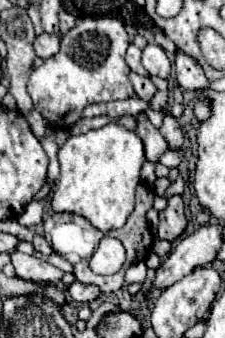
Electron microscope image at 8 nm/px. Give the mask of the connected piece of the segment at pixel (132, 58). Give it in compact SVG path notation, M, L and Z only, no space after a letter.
M130 44L128 50L126 50L126 64L130 66L132 72L136 72L136 74L140 74L140 76L148 76L148 72L146 72L144 66L140 64L140 50L138 50L134 44Z

